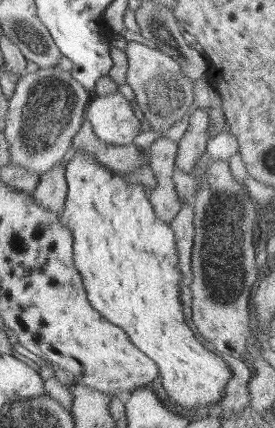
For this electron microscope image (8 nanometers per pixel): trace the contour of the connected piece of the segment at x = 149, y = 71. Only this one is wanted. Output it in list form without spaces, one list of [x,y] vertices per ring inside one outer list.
[[[136,41],[127,43],[125,55],[128,63],[126,83],[135,93],[137,108],[145,111],[147,122],[153,123],[155,127],[171,127],[171,123],[181,121],[194,101],[194,93],[193,82],[185,77],[179,63],[161,50]]]

